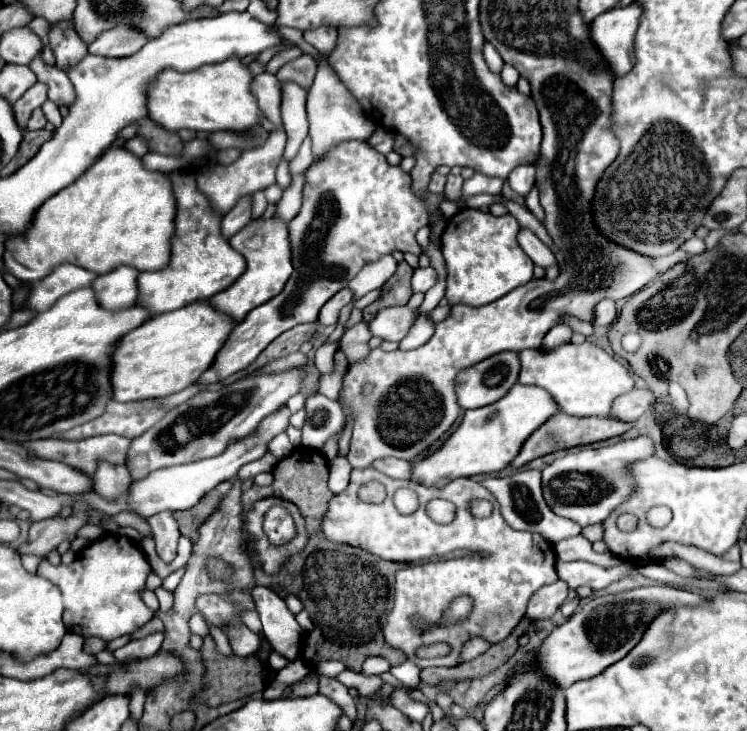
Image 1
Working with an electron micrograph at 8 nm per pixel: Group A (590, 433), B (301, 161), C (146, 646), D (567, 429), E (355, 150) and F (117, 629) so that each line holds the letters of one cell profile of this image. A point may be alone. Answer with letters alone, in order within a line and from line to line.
A D
B
C
E
F

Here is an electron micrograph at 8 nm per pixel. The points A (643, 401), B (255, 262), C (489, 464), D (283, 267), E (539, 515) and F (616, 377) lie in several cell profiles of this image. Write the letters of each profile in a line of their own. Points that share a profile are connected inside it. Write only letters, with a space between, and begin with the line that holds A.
A
B D
C
E
F

